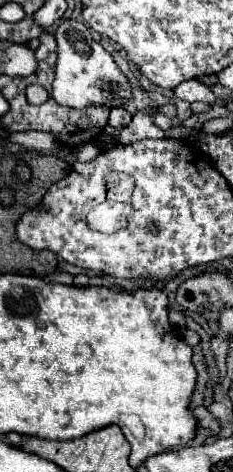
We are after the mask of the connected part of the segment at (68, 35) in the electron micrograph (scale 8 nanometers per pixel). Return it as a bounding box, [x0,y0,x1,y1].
[52,19,134,109]

